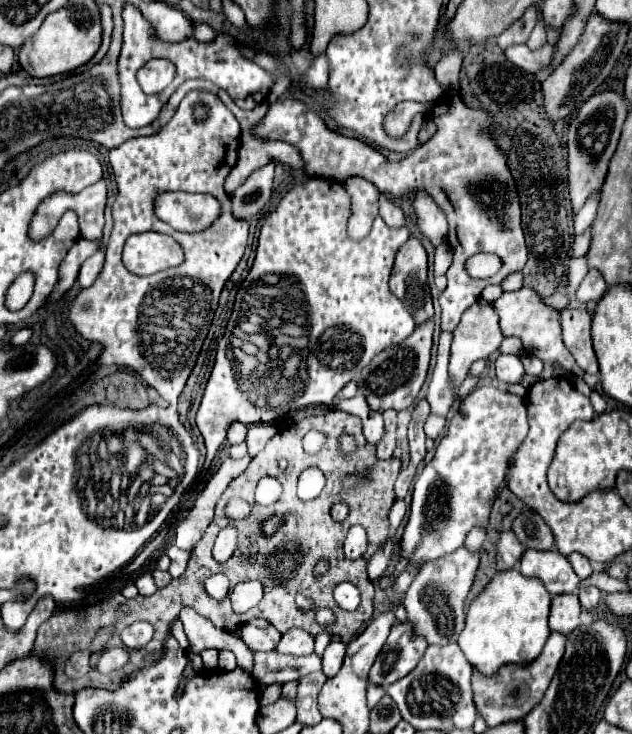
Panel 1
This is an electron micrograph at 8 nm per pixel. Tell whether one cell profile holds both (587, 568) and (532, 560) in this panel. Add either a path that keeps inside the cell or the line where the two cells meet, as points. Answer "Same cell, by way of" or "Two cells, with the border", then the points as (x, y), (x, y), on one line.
Two cells, with the border (567, 556), (567, 559), (569, 560), (571, 567), (573, 567), (573, 571), (579, 576), (579, 579), (582, 580)

